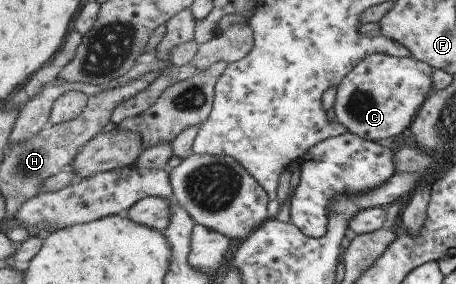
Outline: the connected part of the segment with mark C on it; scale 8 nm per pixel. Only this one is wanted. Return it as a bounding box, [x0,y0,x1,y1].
[334,53,436,141]

